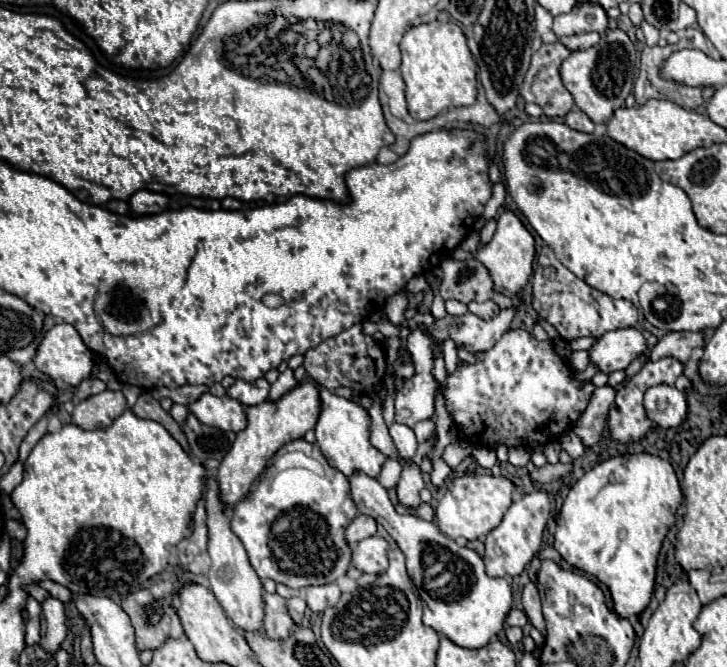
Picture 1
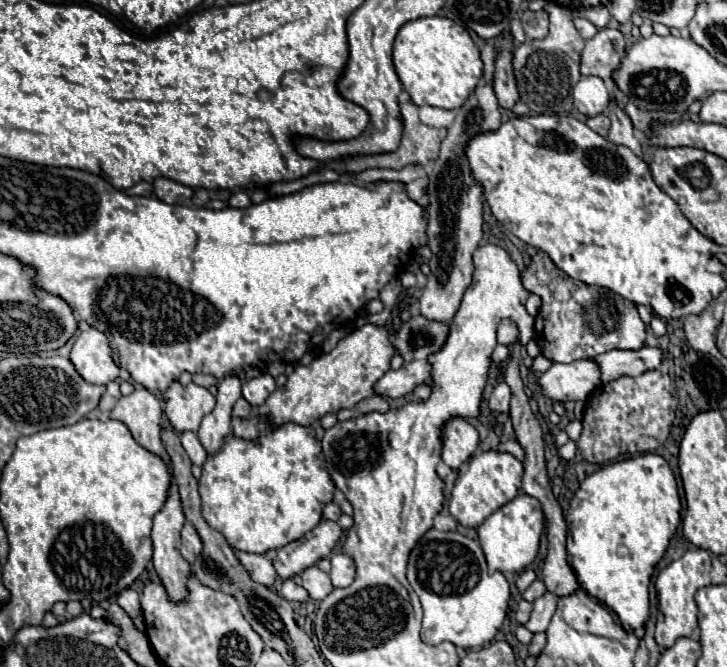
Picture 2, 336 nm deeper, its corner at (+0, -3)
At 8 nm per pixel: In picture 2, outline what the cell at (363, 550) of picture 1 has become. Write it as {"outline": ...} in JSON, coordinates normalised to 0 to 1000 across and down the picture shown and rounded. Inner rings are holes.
{"outline":[[[464,829],[455,835],[453,862],[455,862],[458,880],[480,880],[483,871],[488,868],[488,844],[475,829]]]}

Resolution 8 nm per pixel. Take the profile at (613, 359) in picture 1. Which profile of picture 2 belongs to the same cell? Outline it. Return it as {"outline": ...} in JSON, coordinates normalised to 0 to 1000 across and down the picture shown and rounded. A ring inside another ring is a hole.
{"outline":[[[796,538],[785,547],[761,544],[736,577],[758,601],[805,601],[827,577],[824,550],[816,538]]]}

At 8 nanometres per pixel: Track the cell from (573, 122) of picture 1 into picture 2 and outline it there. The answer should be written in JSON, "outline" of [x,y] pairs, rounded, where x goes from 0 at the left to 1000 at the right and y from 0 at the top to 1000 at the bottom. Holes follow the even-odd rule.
{"outline":[[[818,172],[818,175],[810,175],[807,178],[807,187],[813,187],[813,193],[818,193],[827,205],[835,205],[835,196],[838,196],[838,187],[840,187],[840,181],[838,181],[838,175],[835,172]]]}

